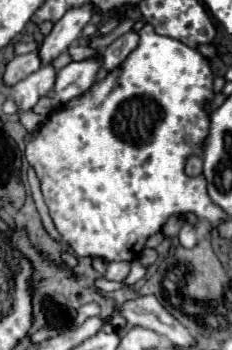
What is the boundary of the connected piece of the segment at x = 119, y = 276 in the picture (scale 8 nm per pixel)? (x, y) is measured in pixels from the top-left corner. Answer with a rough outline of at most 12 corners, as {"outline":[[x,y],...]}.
{"outline":[[109,263],[103,277],[123,281],[129,275],[131,263]]}

